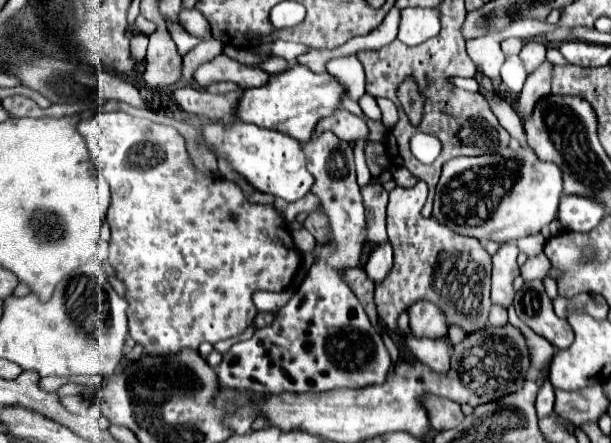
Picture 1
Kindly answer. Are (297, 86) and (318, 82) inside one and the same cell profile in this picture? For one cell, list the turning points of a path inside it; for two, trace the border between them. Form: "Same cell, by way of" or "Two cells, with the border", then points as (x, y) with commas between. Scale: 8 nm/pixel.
Same cell, by way of (306, 79)

